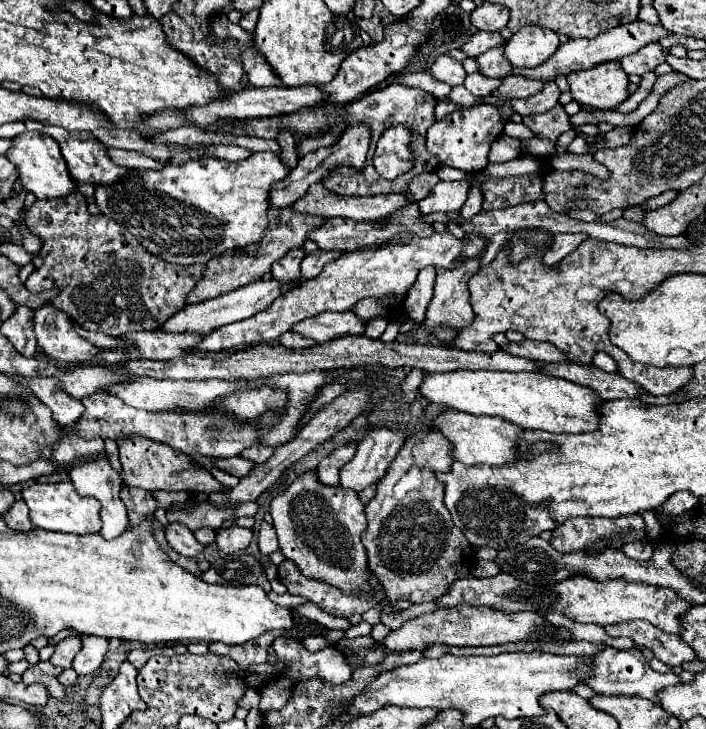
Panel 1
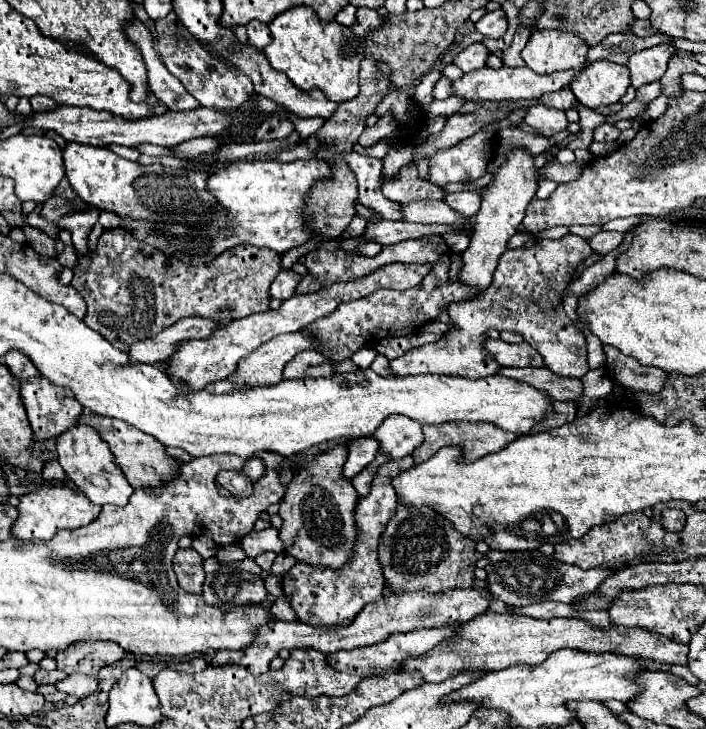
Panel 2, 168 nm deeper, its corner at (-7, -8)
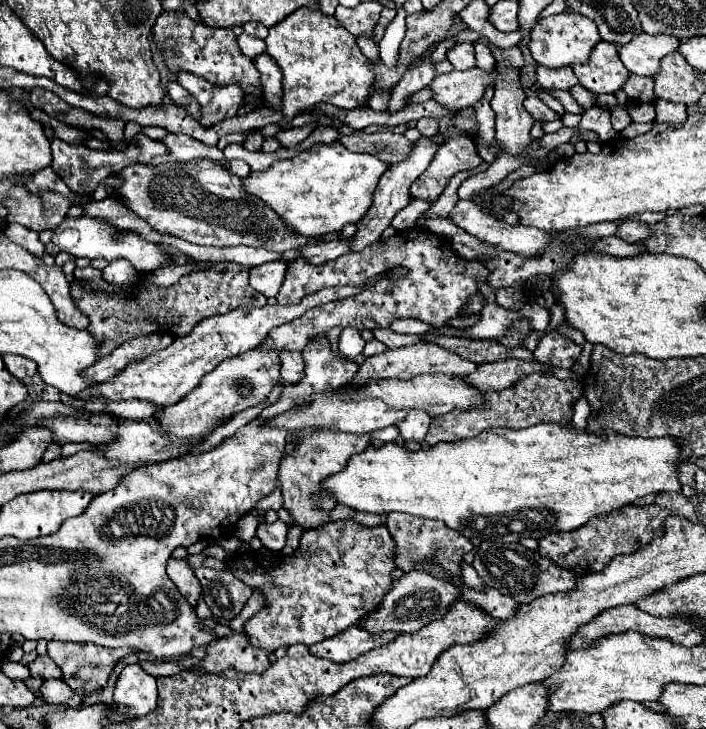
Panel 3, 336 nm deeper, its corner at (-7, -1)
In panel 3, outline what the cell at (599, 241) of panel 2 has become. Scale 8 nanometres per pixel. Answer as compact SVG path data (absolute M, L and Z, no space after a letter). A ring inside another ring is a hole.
M623 221L615 235L627 243L639 243L649 237L649 227L641 221Z

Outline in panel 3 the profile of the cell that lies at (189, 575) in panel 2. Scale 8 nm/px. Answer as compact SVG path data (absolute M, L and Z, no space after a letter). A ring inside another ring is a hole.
M171 557L169 565L167 565L167 575L177 585L177 589L183 593L183 597L195 607L201 597L201 585L199 585L199 579L195 577L193 567L187 563L187 559Z

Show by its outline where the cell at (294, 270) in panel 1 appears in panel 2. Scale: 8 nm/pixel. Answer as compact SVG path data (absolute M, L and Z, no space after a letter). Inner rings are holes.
M281 270L269 288L269 296L277 298L277 300L291 298L295 294L295 286L299 284L299 280L301 280L301 276L295 274L293 270Z

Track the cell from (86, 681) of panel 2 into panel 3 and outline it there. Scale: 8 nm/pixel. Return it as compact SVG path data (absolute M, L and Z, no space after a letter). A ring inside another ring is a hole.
M47 679L39 693L49 705L67 705L67 707L79 707L83 701L83 695L75 693L67 683L61 679Z

